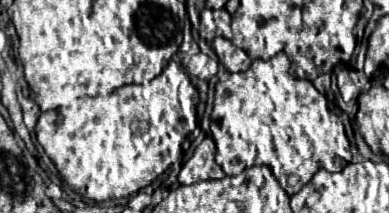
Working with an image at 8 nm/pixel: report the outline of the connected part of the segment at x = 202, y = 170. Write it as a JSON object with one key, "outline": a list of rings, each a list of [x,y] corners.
{"outline":[[[210,135],[195,149],[178,175],[180,185],[190,185],[200,180],[222,179],[225,173],[215,161],[216,147]]]}

